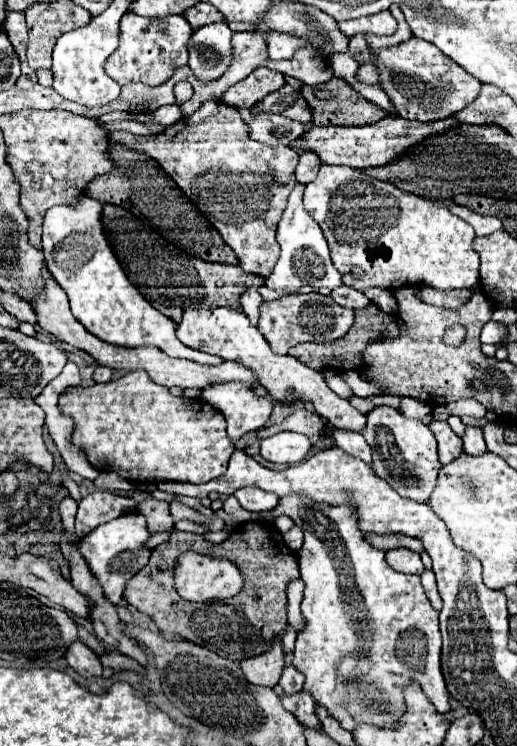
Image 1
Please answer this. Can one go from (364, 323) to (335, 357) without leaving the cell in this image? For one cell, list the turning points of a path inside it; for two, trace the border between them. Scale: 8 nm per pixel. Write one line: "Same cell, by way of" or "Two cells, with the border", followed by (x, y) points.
Same cell, by way of (351, 341)

